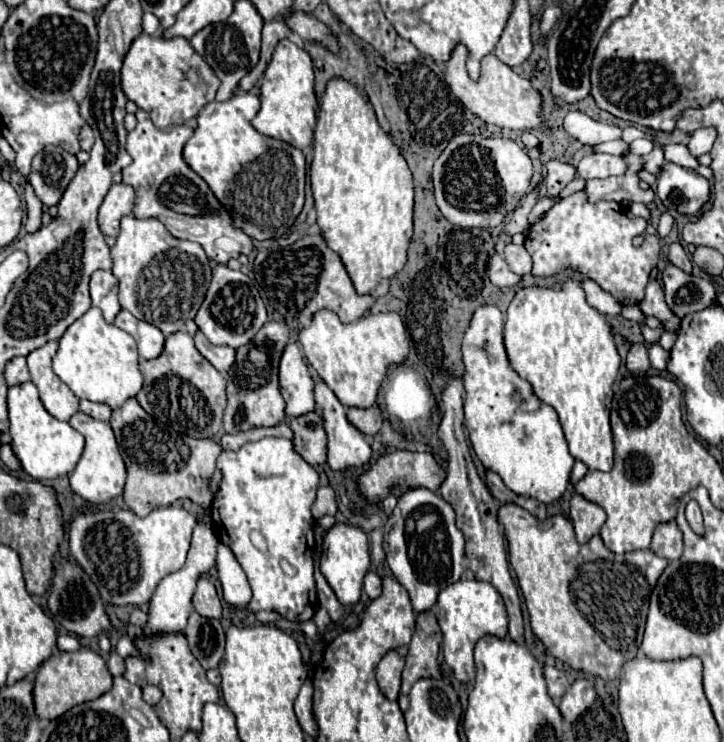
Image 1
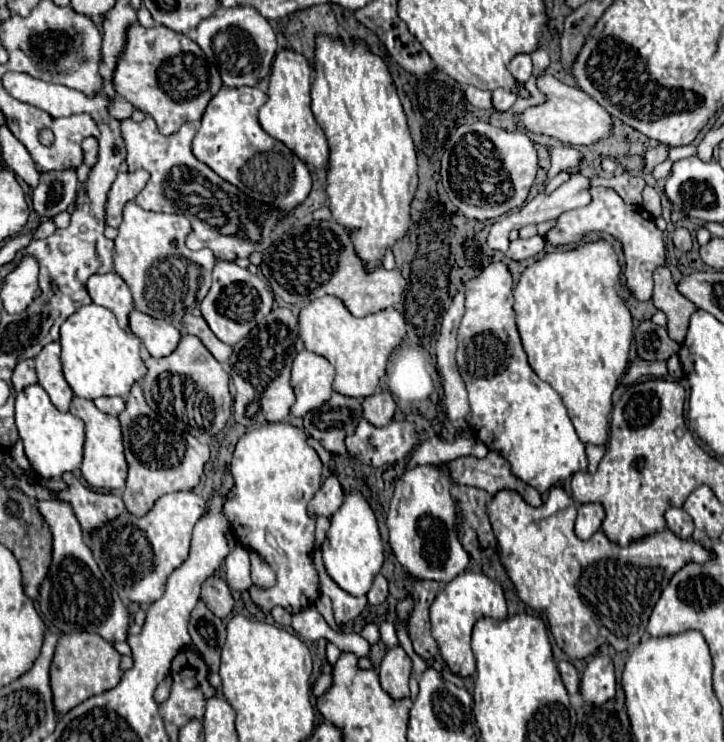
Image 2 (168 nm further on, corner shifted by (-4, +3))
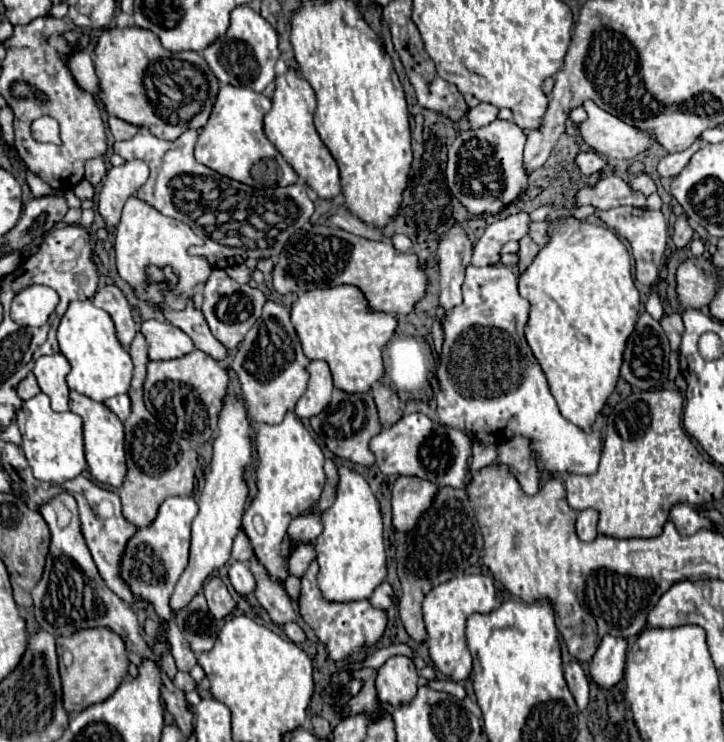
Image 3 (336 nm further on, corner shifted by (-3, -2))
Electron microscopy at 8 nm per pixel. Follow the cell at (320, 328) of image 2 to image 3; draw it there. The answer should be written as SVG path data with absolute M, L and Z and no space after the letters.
M332 287L308 291L292 305L292 323L308 359L324 359L330 365L334 387L346 393L368 393L384 375L382 349L392 339L398 321L388 313L370 313L364 295L356 287Z

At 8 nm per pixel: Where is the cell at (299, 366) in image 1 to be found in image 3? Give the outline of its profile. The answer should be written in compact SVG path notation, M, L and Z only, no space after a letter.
M310 361L306 371L310 375L308 387L294 409L294 413L300 419L318 415L330 403L330 395L332 395L332 375L326 361Z

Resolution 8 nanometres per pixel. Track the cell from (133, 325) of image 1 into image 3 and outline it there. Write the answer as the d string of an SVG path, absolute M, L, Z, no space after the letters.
M142 321L140 333L148 341L148 355L152 361L160 359L178 359L194 349L192 339L172 323L160 323L160 321Z

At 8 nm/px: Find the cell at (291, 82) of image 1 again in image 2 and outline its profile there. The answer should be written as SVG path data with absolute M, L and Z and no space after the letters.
M281 50L275 56L269 80L269 100L259 110L259 124L263 130L283 142L299 160L303 160L311 170L327 170L329 166L329 148L327 138L321 126L315 122L311 112L311 66L303 54L293 50Z

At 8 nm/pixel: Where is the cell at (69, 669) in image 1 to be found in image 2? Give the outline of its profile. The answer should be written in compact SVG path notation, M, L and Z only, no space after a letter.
M73 632L63 634L59 638L55 658L51 664L51 688L53 688L53 702L59 714L65 714L85 702L91 696L97 696L105 690L111 690L121 680L119 670L121 654L113 648L111 642L99 638L99 634L89 632Z

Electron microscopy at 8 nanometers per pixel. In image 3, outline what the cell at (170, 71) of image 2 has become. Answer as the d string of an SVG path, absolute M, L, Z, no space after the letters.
M114 27L104 29L96 45L94 67L102 87L102 103L106 111L138 127L148 127L152 135L164 141L176 141L186 129L202 129L210 117L212 105L218 95L218 79L210 71L204 57L196 51L168 51L160 39L142 27Z

